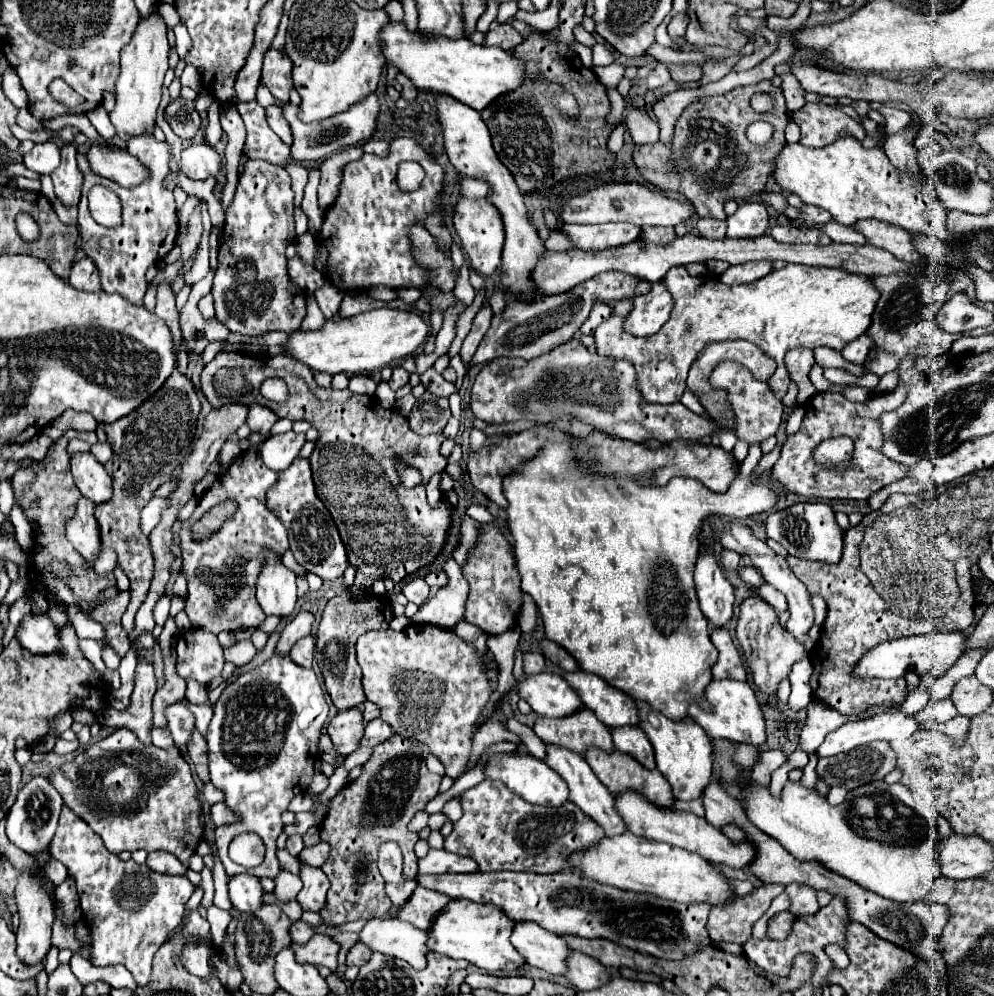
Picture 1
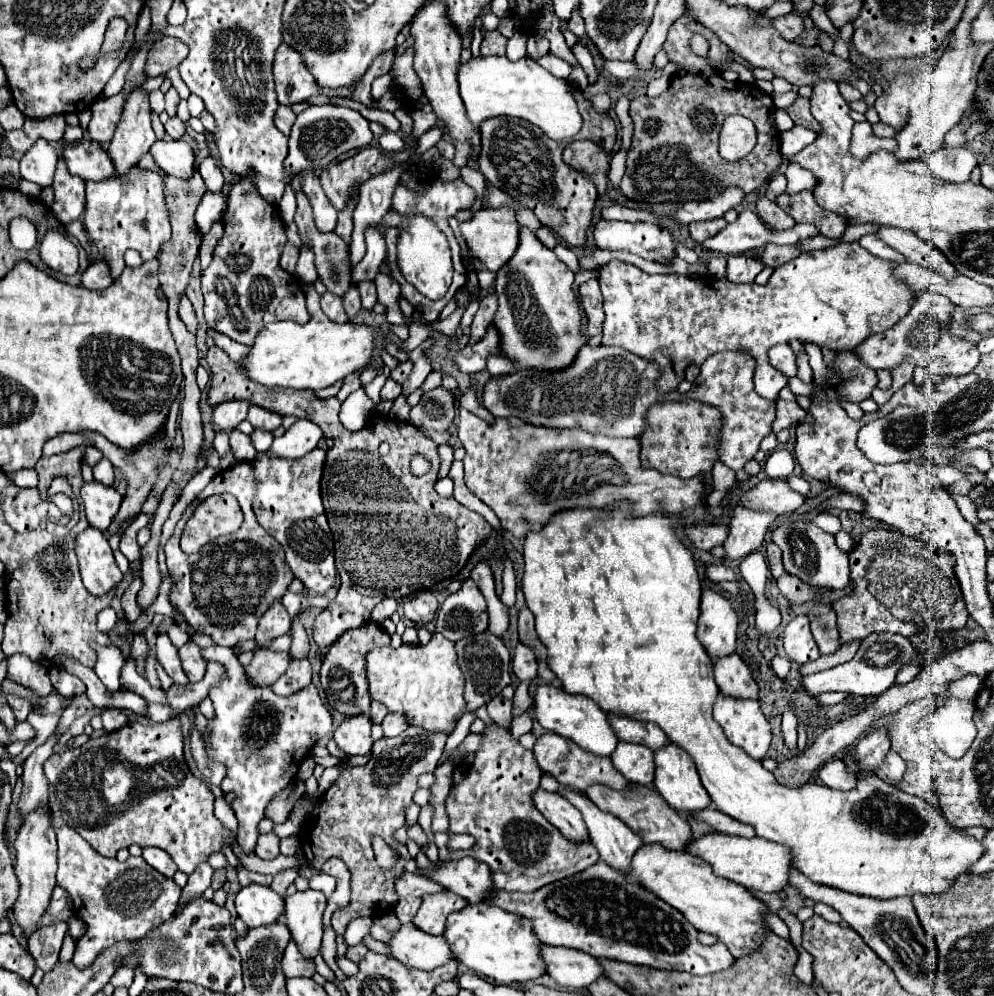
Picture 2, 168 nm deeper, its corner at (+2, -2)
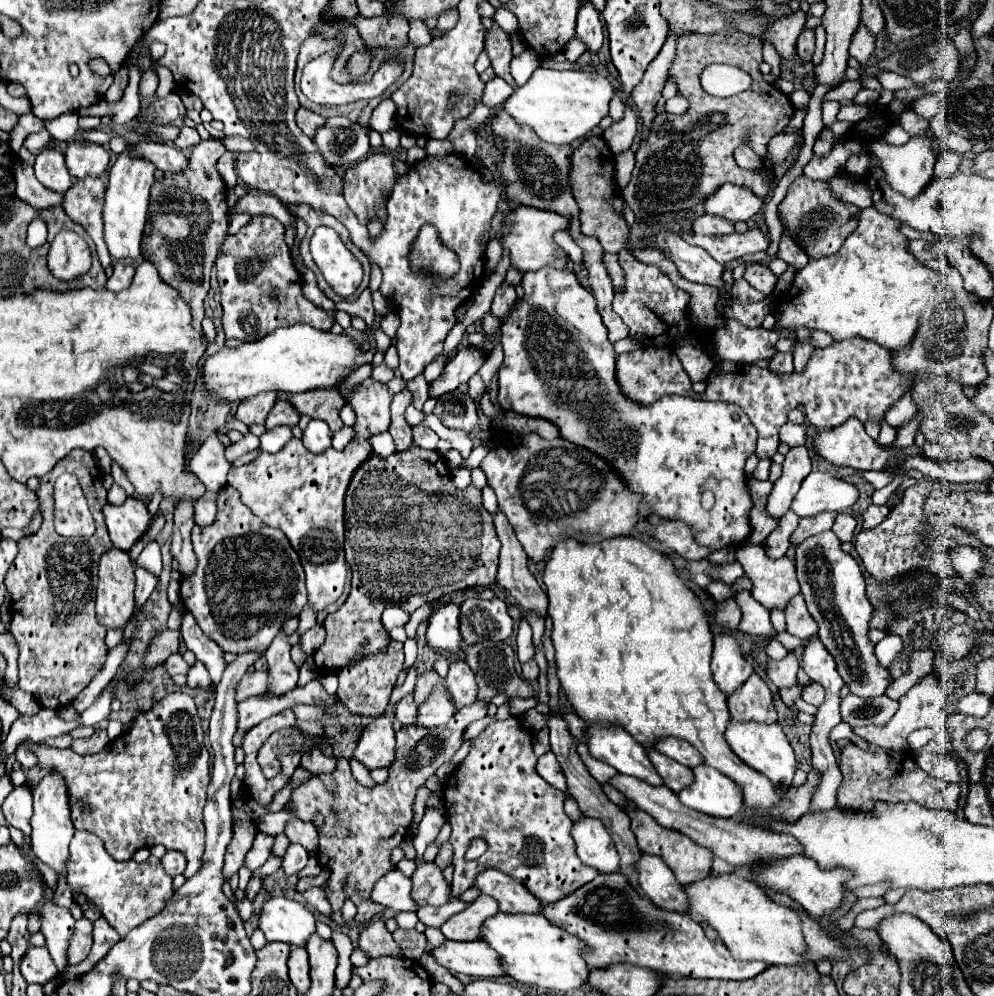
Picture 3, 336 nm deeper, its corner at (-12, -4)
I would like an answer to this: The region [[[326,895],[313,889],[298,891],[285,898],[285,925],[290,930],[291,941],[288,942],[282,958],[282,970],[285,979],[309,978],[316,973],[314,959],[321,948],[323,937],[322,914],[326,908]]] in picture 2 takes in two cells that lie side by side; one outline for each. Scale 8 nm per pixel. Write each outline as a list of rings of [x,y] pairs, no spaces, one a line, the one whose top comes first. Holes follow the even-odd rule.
[[[309,889],[285,898],[285,925],[290,930],[291,941],[308,961],[314,961],[321,948],[326,897]]]
[[[288,942],[282,958],[282,970],[285,979],[309,978],[316,973],[314,961],[308,961],[300,955],[296,943]]]

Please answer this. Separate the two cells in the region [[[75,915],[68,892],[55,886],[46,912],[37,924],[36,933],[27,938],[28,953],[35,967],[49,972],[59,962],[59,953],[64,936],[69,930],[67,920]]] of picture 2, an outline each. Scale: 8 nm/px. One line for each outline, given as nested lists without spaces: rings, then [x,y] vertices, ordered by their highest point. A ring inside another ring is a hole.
[[[57,885],[52,891],[52,897],[46,912],[37,924],[37,929],[51,926],[59,921],[67,921],[73,915],[75,915],[75,912],[68,892]]]
[[[59,921],[37,929],[36,933],[27,938],[28,953],[34,959],[35,967],[45,973],[59,962],[59,953],[67,930],[67,921]]]

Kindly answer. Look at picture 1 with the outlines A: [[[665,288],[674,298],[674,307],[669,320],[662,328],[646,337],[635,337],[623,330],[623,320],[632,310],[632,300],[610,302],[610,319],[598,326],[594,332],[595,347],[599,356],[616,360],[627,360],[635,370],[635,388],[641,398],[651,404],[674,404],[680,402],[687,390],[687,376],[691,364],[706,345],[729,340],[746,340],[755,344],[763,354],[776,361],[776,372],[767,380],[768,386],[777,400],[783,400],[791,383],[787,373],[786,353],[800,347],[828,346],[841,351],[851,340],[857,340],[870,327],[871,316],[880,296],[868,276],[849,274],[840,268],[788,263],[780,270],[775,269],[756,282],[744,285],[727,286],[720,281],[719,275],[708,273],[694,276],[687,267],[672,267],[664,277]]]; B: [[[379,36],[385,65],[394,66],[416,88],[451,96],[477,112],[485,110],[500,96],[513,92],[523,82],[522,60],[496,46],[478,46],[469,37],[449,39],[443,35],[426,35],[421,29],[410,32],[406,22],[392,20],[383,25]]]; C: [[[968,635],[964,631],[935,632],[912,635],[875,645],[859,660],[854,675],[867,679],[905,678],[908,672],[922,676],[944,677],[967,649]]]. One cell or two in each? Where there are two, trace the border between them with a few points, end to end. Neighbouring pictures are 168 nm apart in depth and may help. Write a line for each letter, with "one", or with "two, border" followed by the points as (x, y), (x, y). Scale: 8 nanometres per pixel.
A: one
B: one
C: one

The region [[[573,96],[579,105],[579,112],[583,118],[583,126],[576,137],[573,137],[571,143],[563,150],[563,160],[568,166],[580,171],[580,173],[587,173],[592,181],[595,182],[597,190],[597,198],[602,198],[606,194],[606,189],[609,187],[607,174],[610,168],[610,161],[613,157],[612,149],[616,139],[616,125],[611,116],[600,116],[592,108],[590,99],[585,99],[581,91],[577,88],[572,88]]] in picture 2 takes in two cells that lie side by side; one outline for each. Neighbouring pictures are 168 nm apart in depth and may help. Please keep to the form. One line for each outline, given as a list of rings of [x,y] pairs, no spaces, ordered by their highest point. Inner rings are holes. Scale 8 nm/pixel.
[[[572,88],[573,96],[579,105],[579,112],[583,118],[583,126],[581,131],[573,141],[581,139],[590,139],[592,142],[601,146],[601,149],[612,151],[616,139],[616,125],[611,116],[600,116],[592,108],[590,99],[585,99],[581,91],[577,88]]]
[[[590,139],[572,140],[563,150],[564,163],[580,173],[587,173],[595,182],[597,198],[602,198],[609,187],[607,174],[612,157],[612,151],[601,149]]]

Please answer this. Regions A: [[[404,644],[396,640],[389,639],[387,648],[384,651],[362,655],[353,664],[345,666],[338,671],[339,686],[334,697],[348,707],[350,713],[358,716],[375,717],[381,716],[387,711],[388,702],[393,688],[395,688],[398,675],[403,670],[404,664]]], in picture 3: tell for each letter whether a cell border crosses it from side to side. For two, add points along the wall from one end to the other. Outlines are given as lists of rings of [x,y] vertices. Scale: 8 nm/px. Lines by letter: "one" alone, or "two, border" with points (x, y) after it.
A: one

